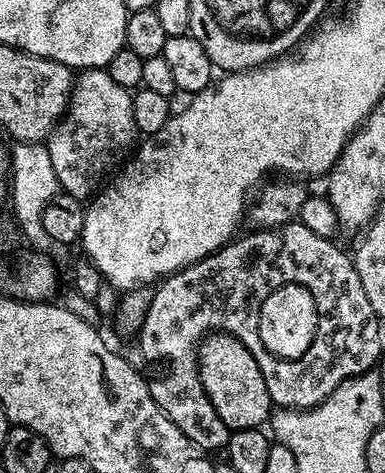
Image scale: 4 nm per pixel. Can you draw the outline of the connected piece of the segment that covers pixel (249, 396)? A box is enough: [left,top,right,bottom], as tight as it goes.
[197,333,273,431]

